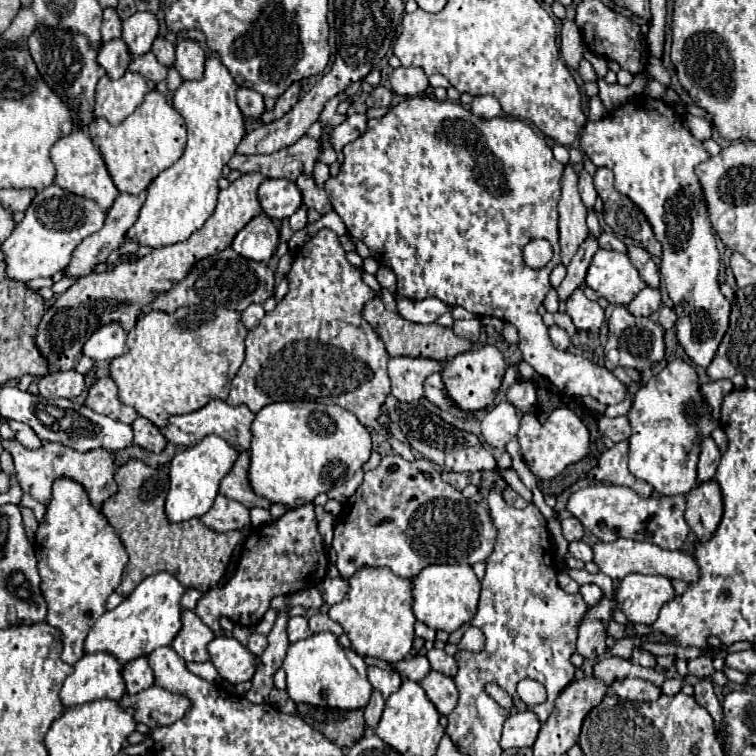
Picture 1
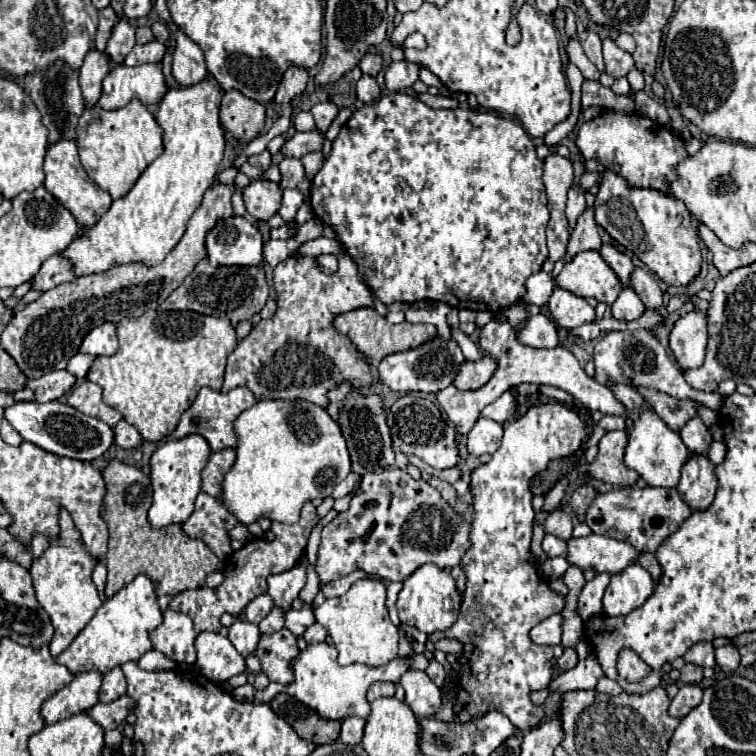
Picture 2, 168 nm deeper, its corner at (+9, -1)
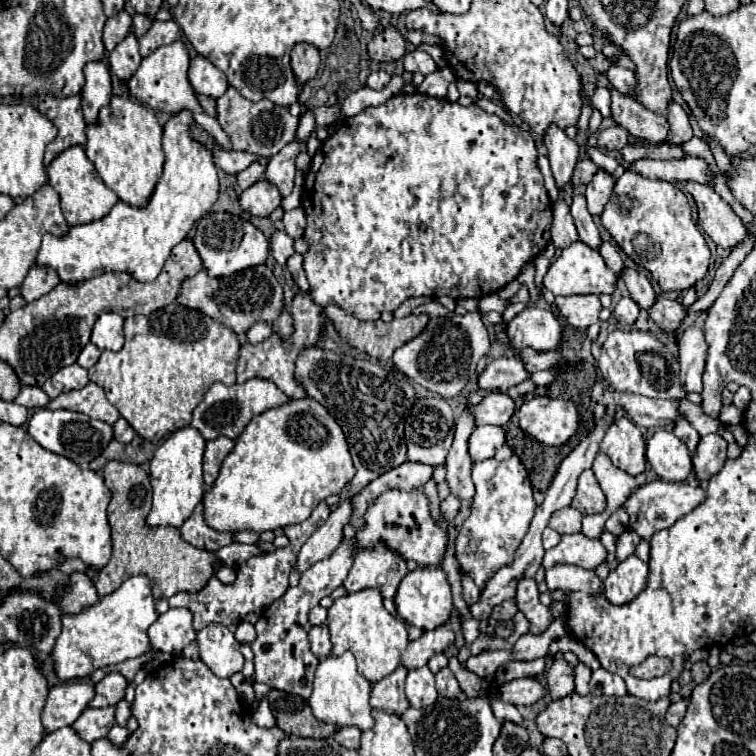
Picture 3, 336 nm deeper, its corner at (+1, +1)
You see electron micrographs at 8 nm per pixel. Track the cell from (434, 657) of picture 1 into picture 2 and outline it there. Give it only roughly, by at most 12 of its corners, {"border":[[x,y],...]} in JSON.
{"border":[[435,659],[425,671],[439,687],[445,679],[445,669]]}

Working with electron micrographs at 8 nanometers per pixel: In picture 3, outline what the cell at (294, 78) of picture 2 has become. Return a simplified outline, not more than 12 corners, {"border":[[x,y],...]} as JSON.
{"border":[[297,43],[291,67],[301,85],[319,69],[319,49]]}

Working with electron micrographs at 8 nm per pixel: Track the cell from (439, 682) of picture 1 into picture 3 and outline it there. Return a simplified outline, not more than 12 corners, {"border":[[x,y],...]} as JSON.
{"border":[[429,667],[411,669],[405,695],[411,707],[437,701],[435,675]]}

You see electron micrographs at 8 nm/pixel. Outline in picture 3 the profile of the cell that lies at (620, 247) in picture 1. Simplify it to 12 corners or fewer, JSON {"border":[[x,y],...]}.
{"border":[[623,271],[631,299],[645,311],[655,303],[655,291],[645,275]]}

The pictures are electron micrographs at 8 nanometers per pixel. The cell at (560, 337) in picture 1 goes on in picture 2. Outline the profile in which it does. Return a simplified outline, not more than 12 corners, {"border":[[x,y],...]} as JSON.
{"border":[[529,315],[519,341],[555,349],[557,325],[545,315]]}

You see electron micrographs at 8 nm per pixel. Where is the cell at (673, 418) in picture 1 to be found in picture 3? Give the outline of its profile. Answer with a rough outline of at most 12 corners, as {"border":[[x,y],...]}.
{"border":[[657,431],[646,460],[659,478],[685,481],[691,455],[671,431]]}

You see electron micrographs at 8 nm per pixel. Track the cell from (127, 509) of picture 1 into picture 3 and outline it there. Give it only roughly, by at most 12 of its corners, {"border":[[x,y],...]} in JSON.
{"border":[[107,461],[113,555],[97,593],[131,575],[155,599],[201,591],[217,557],[147,527],[149,475]]}

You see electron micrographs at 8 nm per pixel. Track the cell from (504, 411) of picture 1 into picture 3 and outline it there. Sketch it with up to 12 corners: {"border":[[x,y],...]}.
{"border":[[481,425],[469,437],[473,463],[505,445],[501,427]]}

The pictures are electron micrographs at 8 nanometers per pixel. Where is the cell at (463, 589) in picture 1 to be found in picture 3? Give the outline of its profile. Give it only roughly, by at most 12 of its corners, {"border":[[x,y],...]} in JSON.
{"border":[[441,567],[409,571],[395,593],[397,615],[421,631],[453,611]]}

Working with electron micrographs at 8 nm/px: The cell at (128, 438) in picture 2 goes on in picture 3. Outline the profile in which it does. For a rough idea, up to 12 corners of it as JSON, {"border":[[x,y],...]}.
{"border":[[119,417],[113,423],[113,437],[121,443],[131,443],[135,431]]}

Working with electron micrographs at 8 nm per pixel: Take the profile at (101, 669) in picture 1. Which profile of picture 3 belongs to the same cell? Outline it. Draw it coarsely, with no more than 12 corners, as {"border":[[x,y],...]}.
{"border":[[91,683],[51,687],[45,733],[75,723],[93,699]]}

